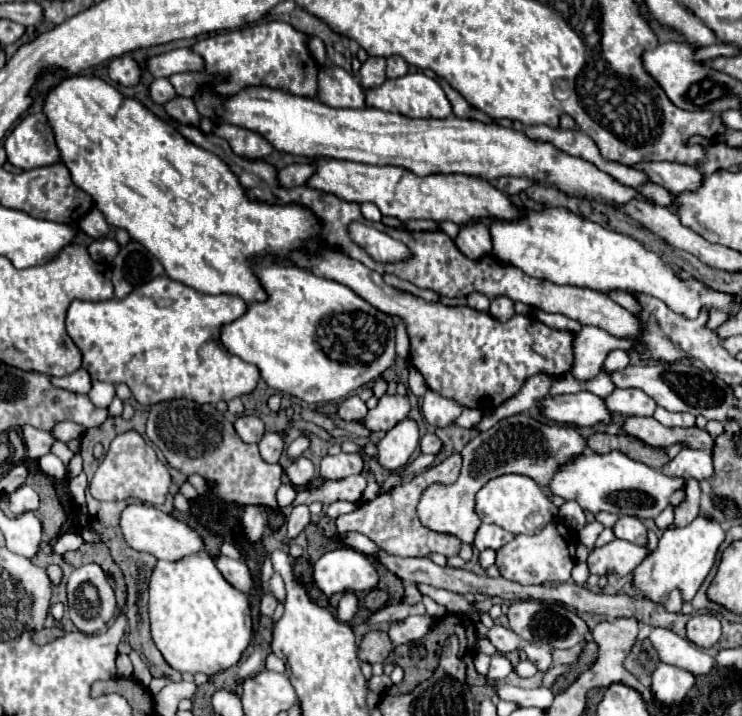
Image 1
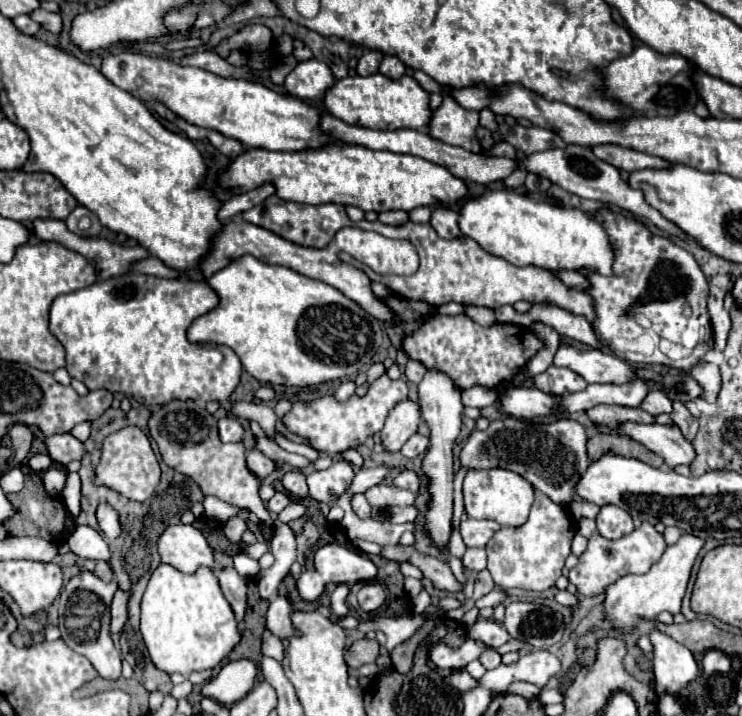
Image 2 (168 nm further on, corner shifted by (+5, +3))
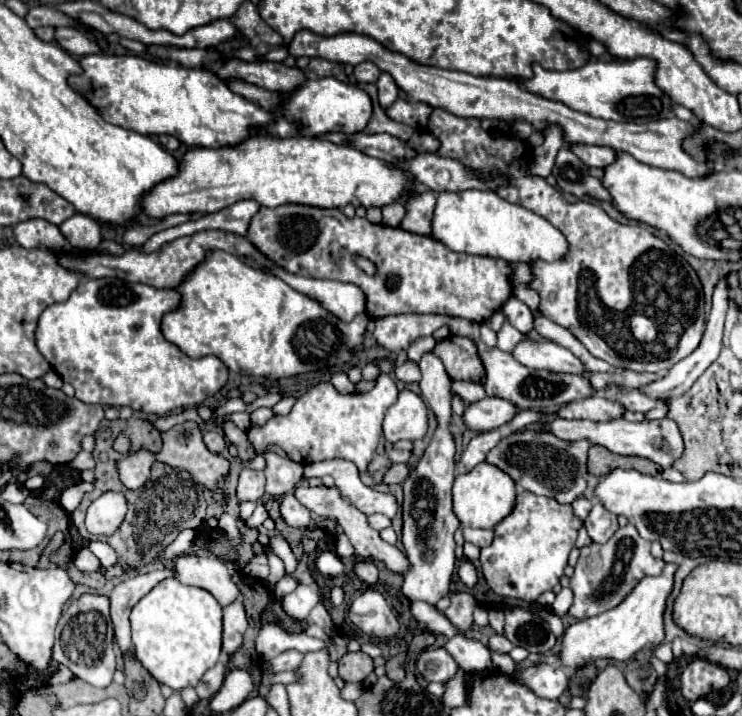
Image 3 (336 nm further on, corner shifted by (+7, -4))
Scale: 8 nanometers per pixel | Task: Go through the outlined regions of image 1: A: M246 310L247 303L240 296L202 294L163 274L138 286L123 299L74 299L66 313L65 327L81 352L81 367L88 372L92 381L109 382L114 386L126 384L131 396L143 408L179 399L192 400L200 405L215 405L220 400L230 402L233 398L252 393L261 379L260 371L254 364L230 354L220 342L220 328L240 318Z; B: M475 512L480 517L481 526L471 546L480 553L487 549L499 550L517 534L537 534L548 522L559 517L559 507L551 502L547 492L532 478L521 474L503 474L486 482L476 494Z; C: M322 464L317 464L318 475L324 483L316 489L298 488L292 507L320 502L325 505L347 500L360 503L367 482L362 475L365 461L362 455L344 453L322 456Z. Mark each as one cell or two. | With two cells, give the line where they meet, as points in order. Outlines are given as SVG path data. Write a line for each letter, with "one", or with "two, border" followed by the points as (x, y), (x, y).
A: one
B: two, border (481, 523), (496, 523), (514, 535)
C: two, border (361, 474), (348, 475), (340, 479), (326, 479), (324, 481)

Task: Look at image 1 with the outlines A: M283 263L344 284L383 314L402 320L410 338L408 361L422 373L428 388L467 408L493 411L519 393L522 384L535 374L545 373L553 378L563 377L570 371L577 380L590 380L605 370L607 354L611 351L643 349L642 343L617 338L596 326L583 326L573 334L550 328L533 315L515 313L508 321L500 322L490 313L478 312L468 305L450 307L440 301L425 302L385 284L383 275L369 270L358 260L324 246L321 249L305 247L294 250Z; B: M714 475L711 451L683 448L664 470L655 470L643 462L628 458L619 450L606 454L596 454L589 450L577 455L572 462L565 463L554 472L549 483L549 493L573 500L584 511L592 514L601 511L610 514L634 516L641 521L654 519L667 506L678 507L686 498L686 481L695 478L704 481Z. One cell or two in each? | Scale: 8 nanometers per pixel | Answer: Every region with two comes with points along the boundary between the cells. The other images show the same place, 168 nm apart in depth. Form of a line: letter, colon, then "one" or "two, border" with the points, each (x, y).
A: two, border (575, 334), (571, 342), (573, 361), (570, 370)
B: two, border (664, 470), (668, 476), (681, 477), (685, 481)

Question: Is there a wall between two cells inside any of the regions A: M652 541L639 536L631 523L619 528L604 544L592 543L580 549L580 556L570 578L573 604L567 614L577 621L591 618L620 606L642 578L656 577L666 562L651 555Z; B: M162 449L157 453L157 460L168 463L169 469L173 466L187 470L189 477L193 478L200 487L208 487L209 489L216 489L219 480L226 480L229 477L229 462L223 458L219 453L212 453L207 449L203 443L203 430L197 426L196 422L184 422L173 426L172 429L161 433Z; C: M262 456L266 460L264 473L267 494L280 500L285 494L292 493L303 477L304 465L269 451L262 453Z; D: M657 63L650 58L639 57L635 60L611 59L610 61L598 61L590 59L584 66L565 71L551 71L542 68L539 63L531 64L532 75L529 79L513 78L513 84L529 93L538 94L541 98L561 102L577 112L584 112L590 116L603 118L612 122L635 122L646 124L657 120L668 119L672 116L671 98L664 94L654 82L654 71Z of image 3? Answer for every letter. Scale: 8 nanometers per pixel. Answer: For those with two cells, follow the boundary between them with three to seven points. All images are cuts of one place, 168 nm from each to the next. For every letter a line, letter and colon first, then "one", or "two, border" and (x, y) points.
A: one
B: one
C: one
D: one

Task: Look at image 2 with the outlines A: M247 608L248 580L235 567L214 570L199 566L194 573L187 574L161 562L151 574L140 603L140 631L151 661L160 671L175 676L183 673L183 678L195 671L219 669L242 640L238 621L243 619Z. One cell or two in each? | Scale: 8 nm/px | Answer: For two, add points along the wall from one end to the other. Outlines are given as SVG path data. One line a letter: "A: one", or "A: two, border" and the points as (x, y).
A: two, border (214, 570), (222, 594), (230, 604), (237, 622)

